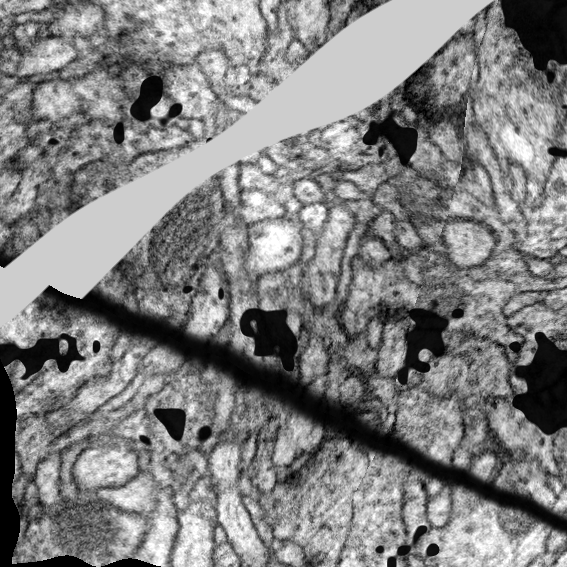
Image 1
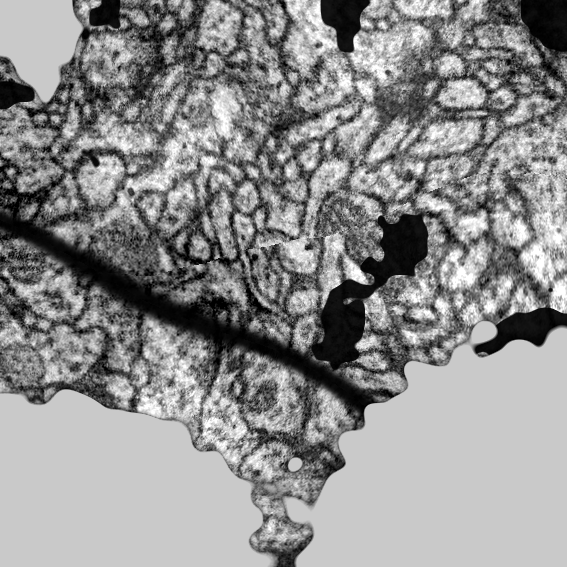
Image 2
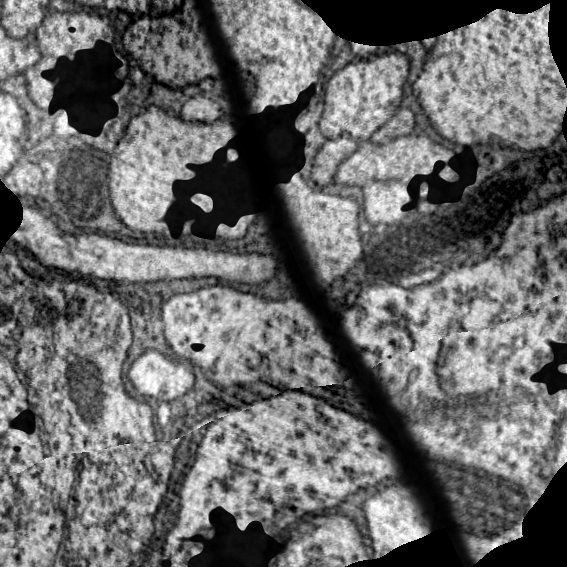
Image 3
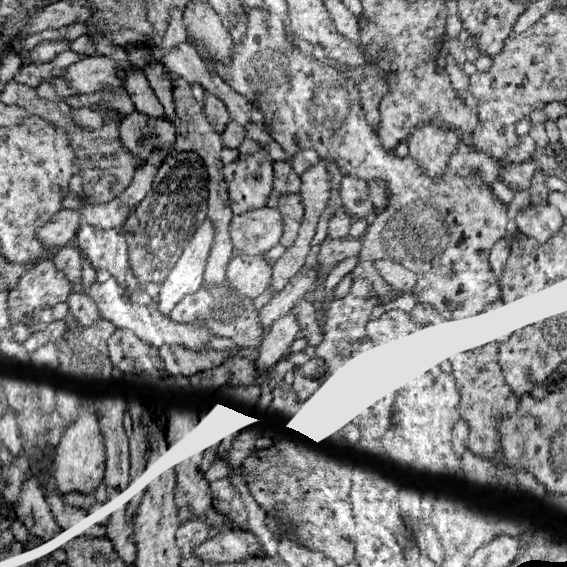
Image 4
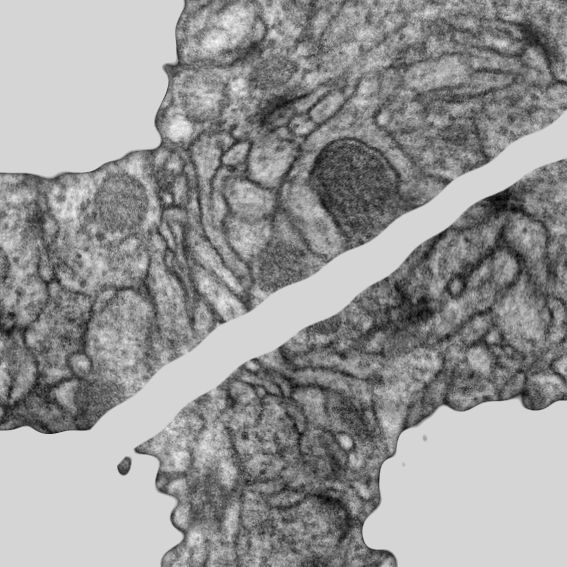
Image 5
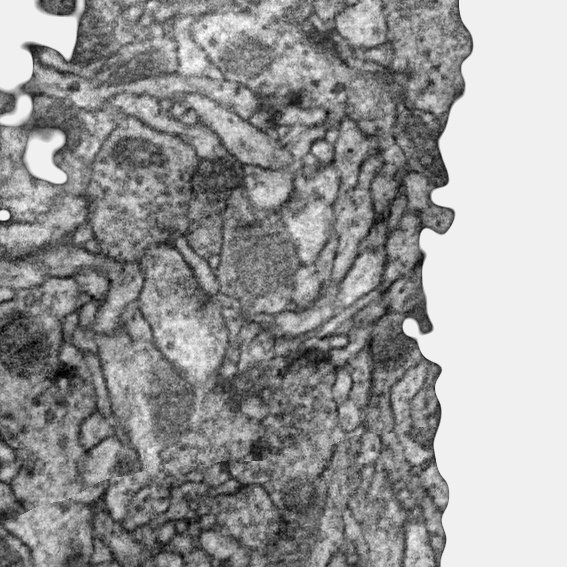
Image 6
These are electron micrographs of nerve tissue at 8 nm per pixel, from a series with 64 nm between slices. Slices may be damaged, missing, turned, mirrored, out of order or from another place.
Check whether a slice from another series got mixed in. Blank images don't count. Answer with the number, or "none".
3

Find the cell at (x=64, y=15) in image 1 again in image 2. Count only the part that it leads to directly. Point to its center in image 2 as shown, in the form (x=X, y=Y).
(x=451, y=66)

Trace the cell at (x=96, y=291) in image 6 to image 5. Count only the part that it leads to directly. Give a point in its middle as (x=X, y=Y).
(x=475, y=331)

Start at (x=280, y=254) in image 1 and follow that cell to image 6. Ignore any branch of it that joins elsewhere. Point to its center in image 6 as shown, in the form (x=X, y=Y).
(x=324, y=179)

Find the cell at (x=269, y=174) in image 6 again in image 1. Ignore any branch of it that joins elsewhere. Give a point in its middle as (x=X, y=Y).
(x=208, y=311)

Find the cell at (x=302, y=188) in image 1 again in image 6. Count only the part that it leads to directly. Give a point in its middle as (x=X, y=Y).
(x=323, y=151)

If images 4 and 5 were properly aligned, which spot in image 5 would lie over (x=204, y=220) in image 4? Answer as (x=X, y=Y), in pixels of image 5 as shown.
(x=312, y=193)

